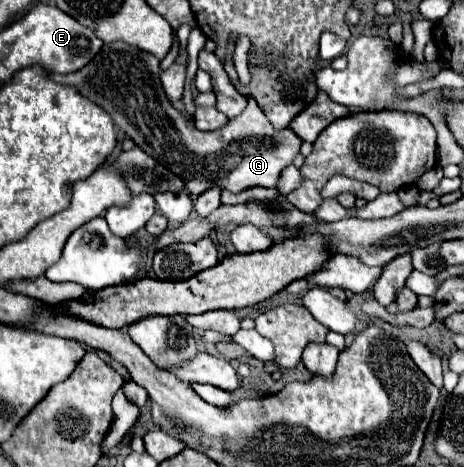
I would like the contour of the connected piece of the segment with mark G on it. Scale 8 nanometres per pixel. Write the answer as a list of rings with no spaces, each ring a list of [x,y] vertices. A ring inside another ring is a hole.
[[[124,42],[104,44],[98,56],[82,70],[64,76],[50,74],[50,80],[74,86],[82,96],[104,108],[138,148],[154,156],[158,164],[166,164],[170,172],[178,172],[186,180],[186,190],[194,196],[212,186],[234,194],[254,186],[274,188],[280,172],[300,152],[302,140],[290,128],[274,130],[252,96],[248,96],[246,110],[224,128],[214,132],[196,130],[192,118],[170,104],[160,82],[160,60]]]

